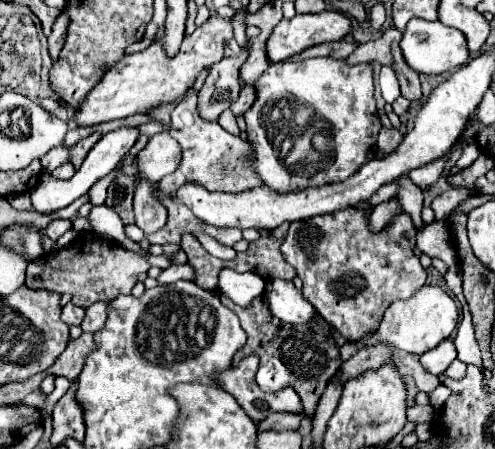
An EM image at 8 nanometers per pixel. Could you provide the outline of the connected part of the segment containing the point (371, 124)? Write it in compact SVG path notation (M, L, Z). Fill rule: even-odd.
M308 58L304 62L282 60L270 64L270 68L262 72L262 76L252 86L256 90L256 100L244 114L248 126L248 142L252 144L252 156L248 156L248 160L252 162L252 168L256 168L256 174L260 174L262 184L270 190L288 194L310 186L316 188L348 180L366 164L370 148L376 148L382 124L378 118L374 98L374 72L370 64L350 66L346 60L334 58ZM296 108L312 108L314 114L320 116L320 122L308 128L308 132L316 132L310 138L306 150L304 144L298 144L296 138L292 152L282 154L280 144L286 136L290 136L290 124ZM286 114L292 114L290 120L286 120Z

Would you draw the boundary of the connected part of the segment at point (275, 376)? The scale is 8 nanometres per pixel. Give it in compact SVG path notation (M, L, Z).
M220 294L220 302L226 308L230 308L232 312L236 312L236 316L240 318L240 324L248 336L244 348L236 352L234 364L238 364L248 354L260 356L258 386L264 388L266 392L276 392L276 390L282 390L286 386L292 386L296 390L296 394L300 396L300 402L304 406L304 414L312 416L326 384L330 382L330 378L334 376L334 372L342 364L338 348L334 346L334 340L332 340L328 328L324 328L322 322L310 322L306 326L280 324L280 320L276 320L270 314L266 300L262 300L262 296L254 298L248 308L234 304L224 294Z

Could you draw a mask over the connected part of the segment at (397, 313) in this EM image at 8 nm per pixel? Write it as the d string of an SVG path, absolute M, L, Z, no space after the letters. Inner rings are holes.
M425 284L414 292L414 296L406 300L396 300L392 306L386 308L384 318L380 322L380 328L376 334L368 340L366 346L386 344L410 354L424 354L432 348L436 348L442 340L446 340L458 322L458 308L456 302L436 285Z

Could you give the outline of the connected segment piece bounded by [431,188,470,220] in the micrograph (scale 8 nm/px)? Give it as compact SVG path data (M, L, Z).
M462 188L462 190L448 190L444 194L440 194L438 198L434 198L431 208L434 210L436 220L446 220L452 212L454 206L458 206L462 200L466 200L470 196L470 190Z

